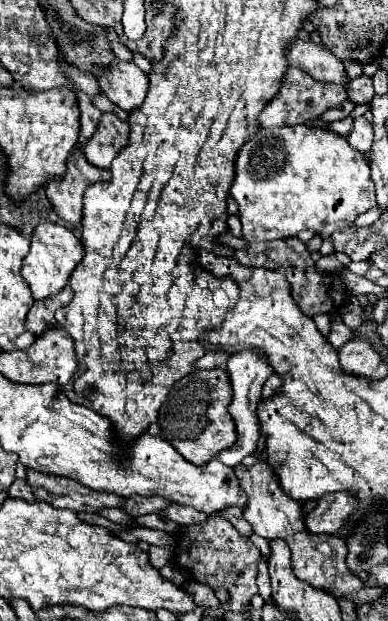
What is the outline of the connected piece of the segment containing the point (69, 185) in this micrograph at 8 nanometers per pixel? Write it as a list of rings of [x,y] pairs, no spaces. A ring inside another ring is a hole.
[[[74,148],[66,160],[66,174],[60,180],[46,182],[46,196],[60,218],[70,224],[82,220],[82,196],[92,182],[110,180],[110,172],[86,160],[82,150]]]

